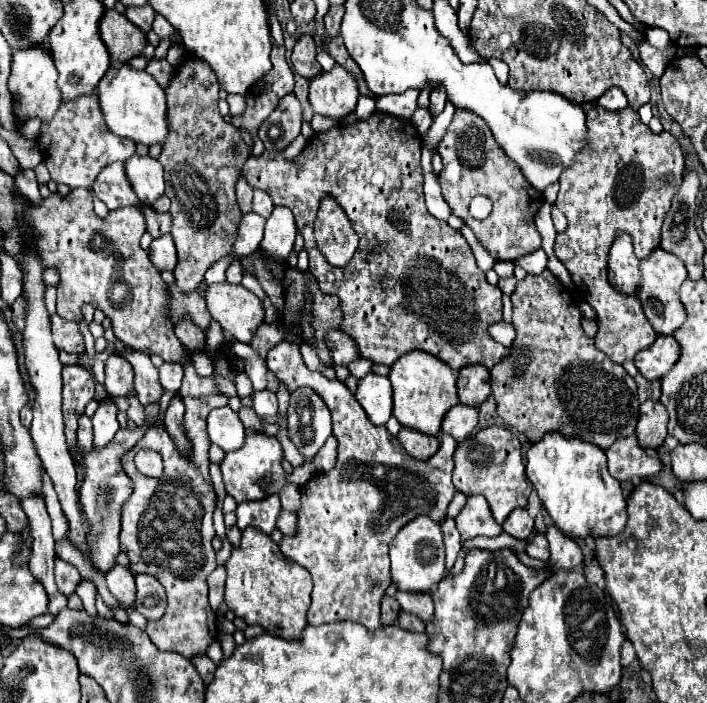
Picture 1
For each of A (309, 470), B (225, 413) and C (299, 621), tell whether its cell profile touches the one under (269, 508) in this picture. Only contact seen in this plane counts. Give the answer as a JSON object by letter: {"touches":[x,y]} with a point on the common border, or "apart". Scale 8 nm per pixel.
{"A":"apart","B":"apart","C":{"touches":[257,529]}}

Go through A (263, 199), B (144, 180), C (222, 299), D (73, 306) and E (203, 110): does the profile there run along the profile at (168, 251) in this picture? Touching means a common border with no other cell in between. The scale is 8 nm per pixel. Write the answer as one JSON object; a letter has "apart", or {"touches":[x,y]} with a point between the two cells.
{"A":"apart","B":"apart","C":"apart","D":{"touches":[153,263]},"E":{"touches":[176,251]}}

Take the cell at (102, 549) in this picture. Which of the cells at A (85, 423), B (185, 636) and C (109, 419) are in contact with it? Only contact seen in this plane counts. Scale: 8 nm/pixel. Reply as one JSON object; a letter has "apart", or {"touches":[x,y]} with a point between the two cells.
{"A":{"touches":[86,449]},"B":{"touches":[132,486]},"C":{"touches":[110,441]}}

